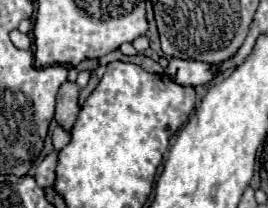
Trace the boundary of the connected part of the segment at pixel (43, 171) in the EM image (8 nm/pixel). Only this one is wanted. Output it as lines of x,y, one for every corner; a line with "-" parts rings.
56,152
48,154
48,156
40,162
40,166
36,168
34,178
36,178
38,186
42,186
42,188
52,186
52,182
54,182
54,166
56,166

